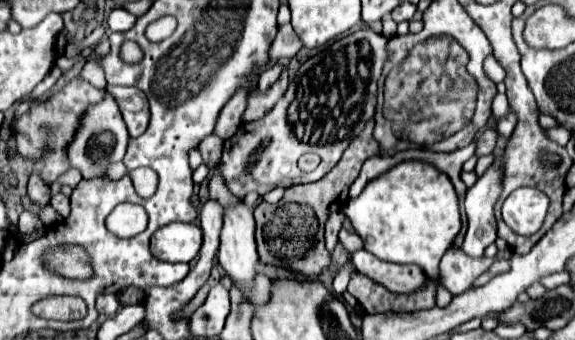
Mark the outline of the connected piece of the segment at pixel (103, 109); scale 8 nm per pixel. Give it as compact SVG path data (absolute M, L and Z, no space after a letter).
M105 92L103 100L97 104L91 104L85 114L81 116L79 128L73 136L73 140L67 144L67 160L71 162L71 168L81 170L83 178L95 178L95 176L105 176L107 166L111 162L121 162L125 156L125 148L129 142L129 132L127 126L121 118L119 106L115 98Z

